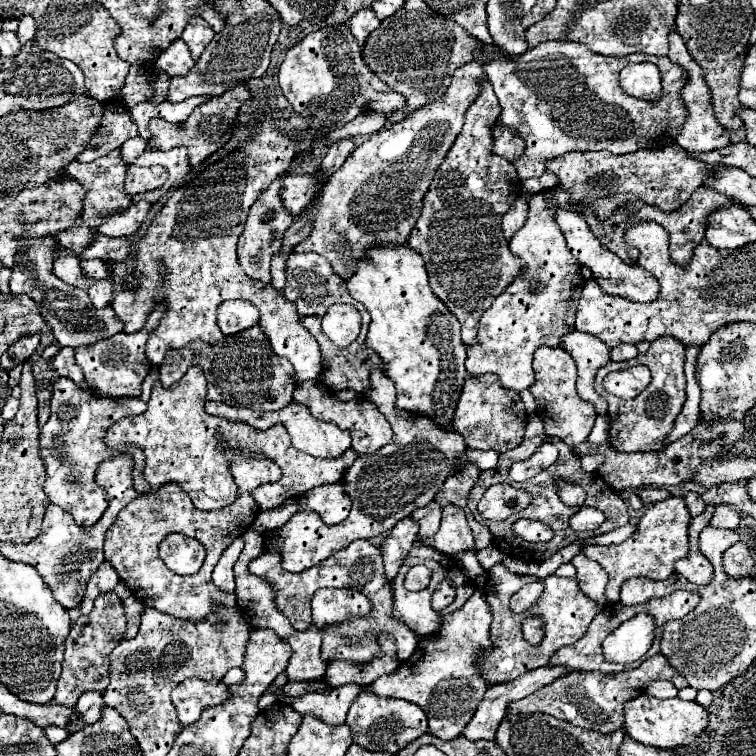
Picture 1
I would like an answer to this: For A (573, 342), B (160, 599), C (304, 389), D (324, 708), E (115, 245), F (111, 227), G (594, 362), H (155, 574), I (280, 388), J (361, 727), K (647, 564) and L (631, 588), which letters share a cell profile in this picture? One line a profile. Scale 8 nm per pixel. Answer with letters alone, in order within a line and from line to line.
A G
B H
C
D
E
F
I
J
K
L

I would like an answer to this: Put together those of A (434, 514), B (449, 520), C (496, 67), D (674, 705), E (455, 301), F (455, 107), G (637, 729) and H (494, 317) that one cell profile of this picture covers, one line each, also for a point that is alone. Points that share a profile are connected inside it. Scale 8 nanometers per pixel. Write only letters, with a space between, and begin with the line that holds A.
A
B
C
D G
E
F
H

